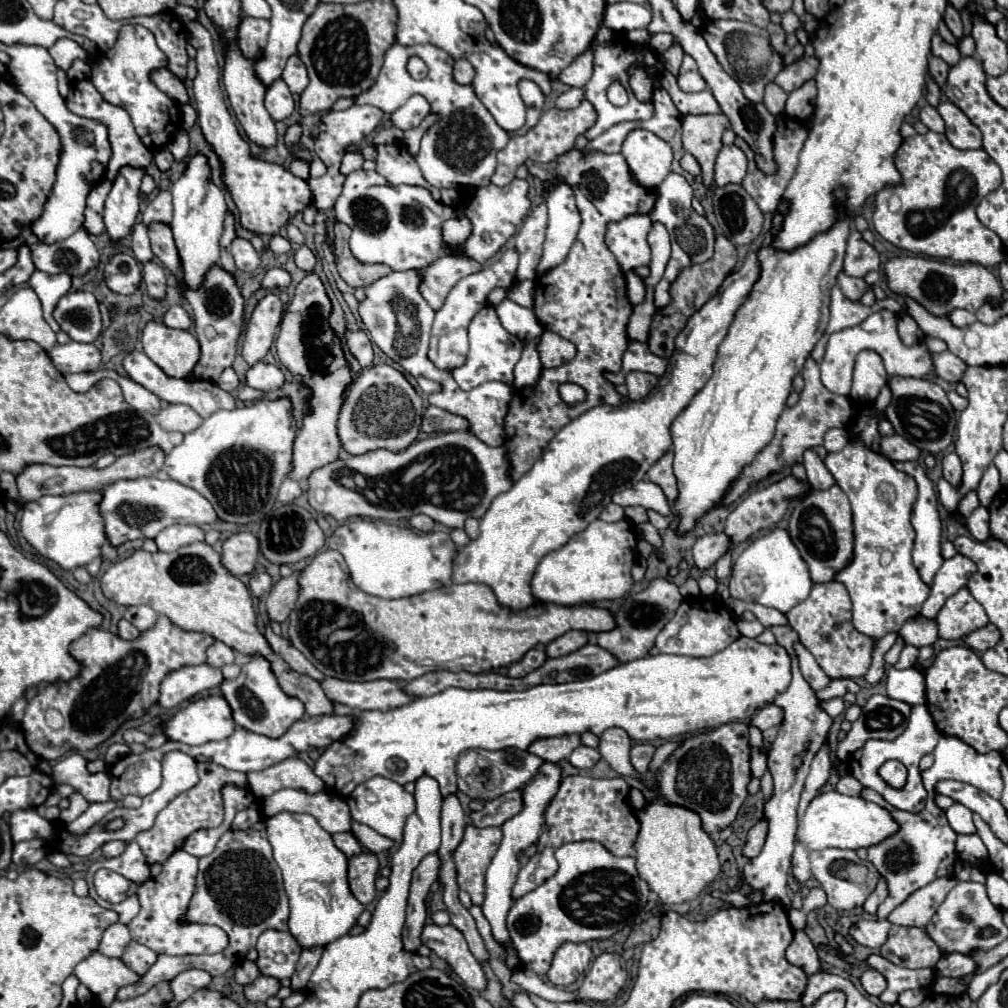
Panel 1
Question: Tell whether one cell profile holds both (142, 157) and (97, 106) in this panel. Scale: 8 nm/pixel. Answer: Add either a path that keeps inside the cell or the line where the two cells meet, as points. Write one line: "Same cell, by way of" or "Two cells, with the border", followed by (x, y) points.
Same cell, by way of (113, 118), (91, 111)

